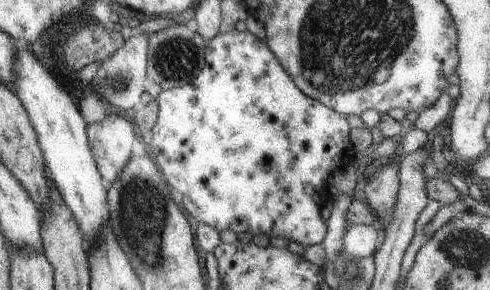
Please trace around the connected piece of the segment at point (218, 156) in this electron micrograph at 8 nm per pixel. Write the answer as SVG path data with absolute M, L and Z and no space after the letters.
M235 28L230 32L222 33L211 38L206 43L205 63L202 72L187 85L163 89L156 98L159 104L158 116L152 130L152 139L147 145L148 151L154 156L154 162L159 166L164 178L172 188L173 199L182 204L199 223L206 223L216 230L233 230L250 232L254 234L267 234L270 238L283 236L290 242L300 242L302 246L322 243L327 233L327 227L321 220L326 215L328 206L332 200L329 191L330 174L338 171L344 162L346 149L351 146L351 129L346 115L340 114L319 100L306 96L294 79L284 70L278 57L270 50L264 40L258 39L254 34L247 31L237 31Z

